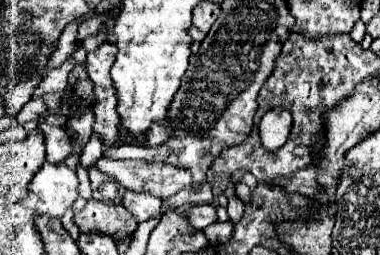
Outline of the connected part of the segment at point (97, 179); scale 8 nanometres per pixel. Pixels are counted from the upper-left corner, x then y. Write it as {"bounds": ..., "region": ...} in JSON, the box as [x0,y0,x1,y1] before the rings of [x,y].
{"bounds":[88,166,109,200],"region":[[[91,166],[88,172],[91,189],[93,191],[93,198],[95,200],[103,200],[103,196],[101,196],[101,192],[99,192],[99,188],[101,188],[101,184],[109,179],[108,176],[105,176],[102,172],[99,172],[95,166]]]}

